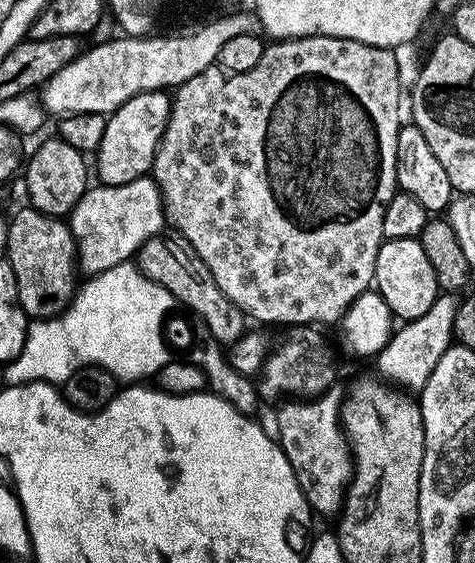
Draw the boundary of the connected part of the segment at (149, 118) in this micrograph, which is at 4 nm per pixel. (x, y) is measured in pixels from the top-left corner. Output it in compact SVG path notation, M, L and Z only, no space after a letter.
M166 91L142 92L107 116L103 141L97 153L99 184L121 186L150 173L171 117L171 101L172 97Z

